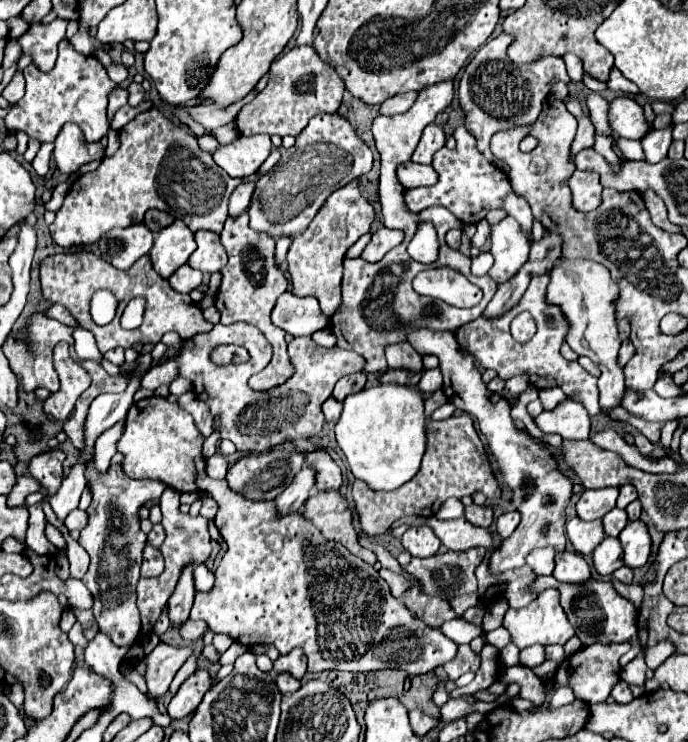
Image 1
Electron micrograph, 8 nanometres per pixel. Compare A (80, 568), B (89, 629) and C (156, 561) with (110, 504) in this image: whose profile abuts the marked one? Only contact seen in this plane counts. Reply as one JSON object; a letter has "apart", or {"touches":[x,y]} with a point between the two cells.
{"A":{"touches":[88,556]},"B":{"touches":[95,622]},"C":{"touches":[142,559]}}

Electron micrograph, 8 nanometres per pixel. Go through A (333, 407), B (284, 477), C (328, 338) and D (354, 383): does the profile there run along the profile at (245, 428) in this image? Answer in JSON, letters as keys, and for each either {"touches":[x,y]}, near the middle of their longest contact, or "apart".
{"A":{"touches":[321,408]},"B":{"touches":[267,450]},"C":{"touches":[319,344]},"D":{"touches":[342,377]}}

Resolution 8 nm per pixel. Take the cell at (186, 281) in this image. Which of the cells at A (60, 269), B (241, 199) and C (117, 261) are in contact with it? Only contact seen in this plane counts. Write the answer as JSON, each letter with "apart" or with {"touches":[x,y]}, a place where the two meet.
{"A":{"touches":[174,289]},"B":"apart","C":"apart"}

